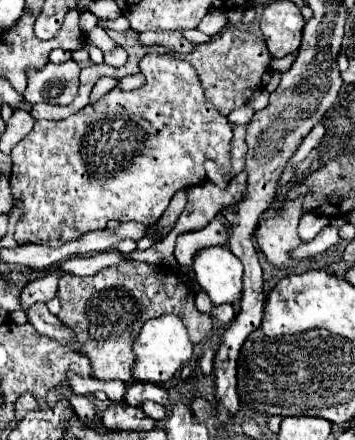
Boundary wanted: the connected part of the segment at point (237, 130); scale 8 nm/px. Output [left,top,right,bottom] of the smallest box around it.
[231,126,247,176]

